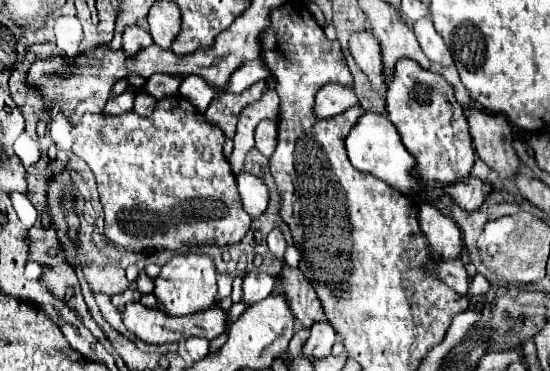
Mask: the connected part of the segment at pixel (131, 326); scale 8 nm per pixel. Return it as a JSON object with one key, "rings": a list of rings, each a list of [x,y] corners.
{"rings":[[[129,303],[123,311],[123,323],[127,325],[127,329],[131,333],[135,333],[139,339],[143,339],[145,343],[167,343],[167,341],[185,341],[189,337],[205,337],[205,339],[215,339],[221,333],[227,331],[229,323],[227,323],[227,311],[221,309],[219,305],[213,305],[205,311],[193,313],[193,315],[185,315],[185,317],[171,317],[165,315],[165,311],[161,309],[147,309],[141,303]]]}

